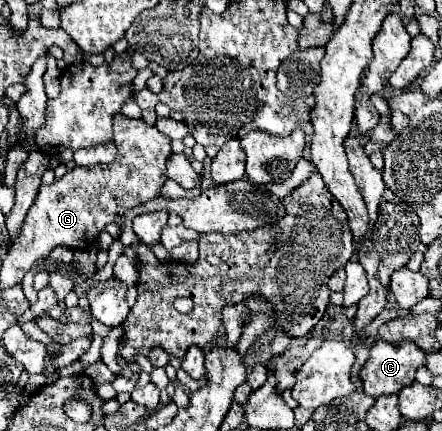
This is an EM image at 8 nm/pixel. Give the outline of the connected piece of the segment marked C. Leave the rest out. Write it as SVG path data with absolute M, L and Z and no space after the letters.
M376 339L374 345L370 347L368 361L360 369L360 379L364 383L364 393L374 397L374 399L380 397L380 395L398 393L402 387L414 383L414 373L424 363L426 363L426 357L424 357L422 349L418 349L418 345L414 345L412 341L402 341L400 345L392 345L388 341Z

